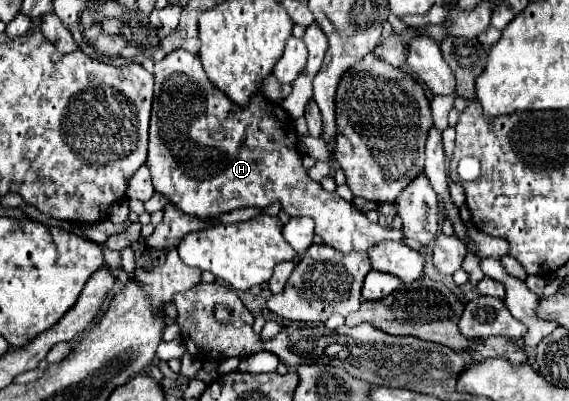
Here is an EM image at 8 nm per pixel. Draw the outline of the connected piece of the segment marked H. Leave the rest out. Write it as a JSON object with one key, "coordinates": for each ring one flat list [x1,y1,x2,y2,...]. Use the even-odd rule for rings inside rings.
{"coordinates":[[174,50,164,60,156,62,156,96,150,120,150,146,146,166,150,168,156,192,160,192,168,202,178,206,182,212,196,218,212,218,236,208,264,208,272,202,280,202,282,210,290,216,310,216,316,224,316,234,322,236,324,244,340,252,368,252,372,246,384,240,402,240,402,232,396,228,382,228,372,224,364,214,360,214,350,202,340,198,336,192,326,192,318,182,314,182,306,168,302,166,302,154,298,152,298,134,294,128,294,118,286,110,256,92,248,106,234,104,222,90,218,90,206,76,200,56,186,50],[202,122,202,138,190,140,196,126]]}

